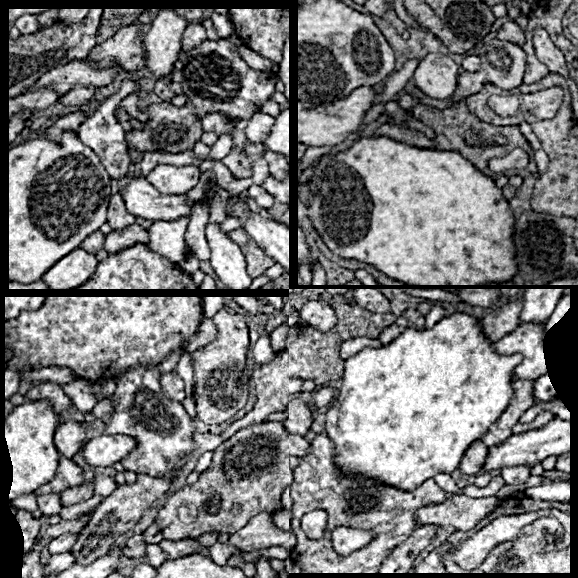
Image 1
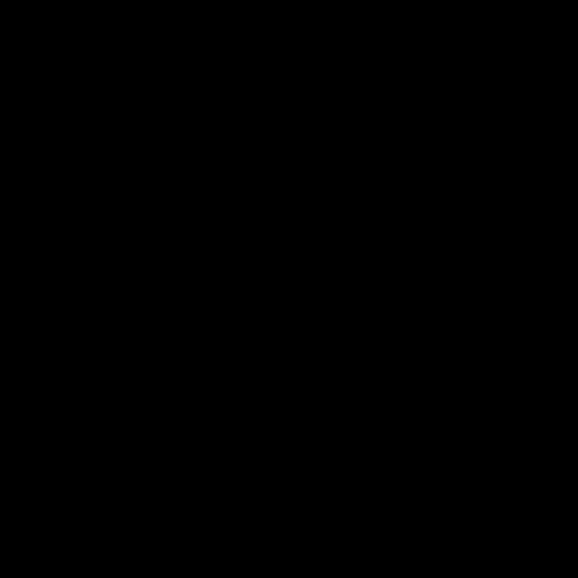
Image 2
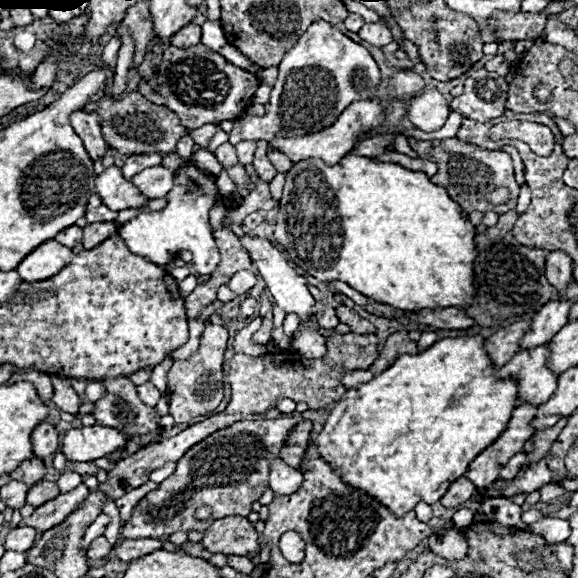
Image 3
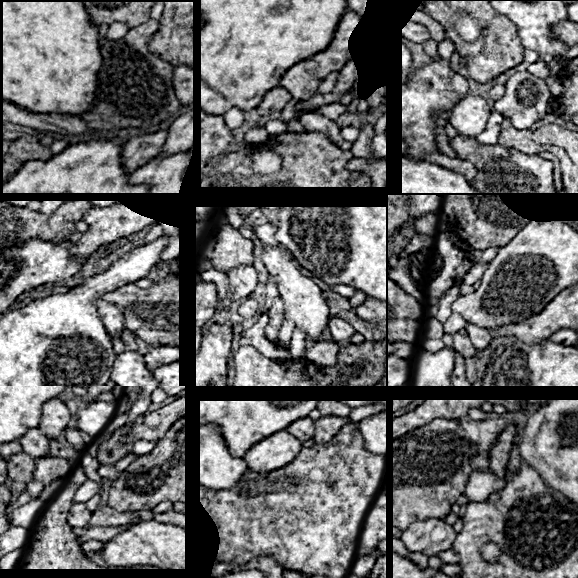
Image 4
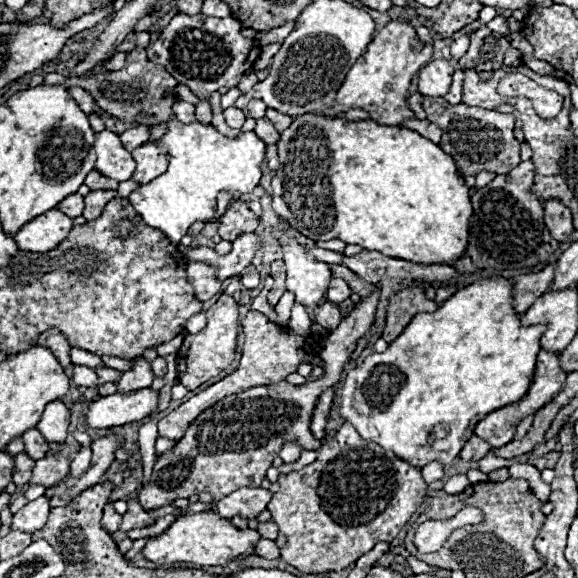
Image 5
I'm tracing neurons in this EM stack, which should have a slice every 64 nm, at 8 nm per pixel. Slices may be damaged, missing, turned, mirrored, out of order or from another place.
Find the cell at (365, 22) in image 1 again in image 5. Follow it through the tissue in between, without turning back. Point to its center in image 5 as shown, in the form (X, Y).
(331, 35)

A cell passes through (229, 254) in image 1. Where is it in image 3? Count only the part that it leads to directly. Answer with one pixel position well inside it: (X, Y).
(184, 225)

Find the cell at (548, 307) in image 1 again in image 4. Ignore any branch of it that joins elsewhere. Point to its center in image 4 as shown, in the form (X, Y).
(185, 131)

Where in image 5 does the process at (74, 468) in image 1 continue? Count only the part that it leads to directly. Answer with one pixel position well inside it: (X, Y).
(37, 448)

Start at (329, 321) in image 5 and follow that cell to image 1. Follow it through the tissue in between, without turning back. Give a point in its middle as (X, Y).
(318, 314)

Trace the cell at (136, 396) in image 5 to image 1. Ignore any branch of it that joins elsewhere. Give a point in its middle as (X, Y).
(103, 451)

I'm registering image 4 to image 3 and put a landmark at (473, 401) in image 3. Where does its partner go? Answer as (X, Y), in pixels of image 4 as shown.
(292, 13)

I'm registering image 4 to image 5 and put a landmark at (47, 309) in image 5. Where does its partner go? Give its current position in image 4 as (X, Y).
(267, 528)

